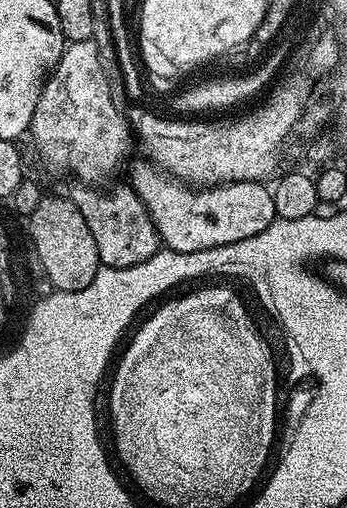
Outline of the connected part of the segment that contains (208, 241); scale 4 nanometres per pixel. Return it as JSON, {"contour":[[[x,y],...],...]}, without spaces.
{"contour":[[[139,158],[131,166],[129,184],[145,204],[159,232],[159,241],[168,250],[201,252],[205,248],[233,244],[265,232],[276,219],[271,190],[263,187],[262,181],[220,182],[204,185],[204,190],[190,190],[186,181],[157,170]]]}

